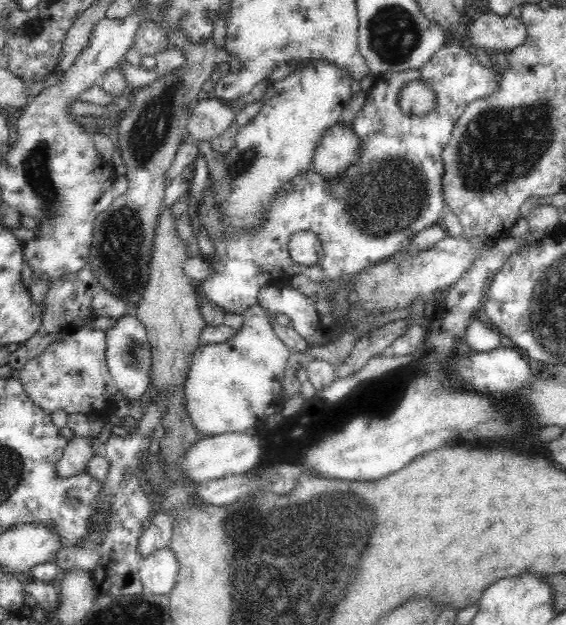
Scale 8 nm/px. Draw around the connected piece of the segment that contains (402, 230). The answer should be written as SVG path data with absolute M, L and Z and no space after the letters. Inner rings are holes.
M446 46L441 50L438 50L431 58L427 64L420 67L419 69L412 70L404 70L402 72L394 72L389 71L383 76L379 76L375 79L374 86L372 90L370 90L368 96L366 97L366 102L364 102L364 106L362 106L362 110L357 114L353 124L350 126L351 130L356 133L355 135L361 140L361 155L357 160L355 165L350 167L350 170L344 174L344 178L340 180L340 182L336 181L336 184L328 183L326 179L322 179L316 171L313 169L307 170L305 173L298 175L293 183L290 183L287 186L285 191L282 191L268 206L267 209L261 214L259 218L259 222L257 222L256 232L250 233L249 235L234 235L233 237L226 237L226 235L222 235L222 211L216 207L216 203L214 203L214 199L210 197L210 191L208 188L204 189L204 193L201 200L200 214L201 214L201 222L203 222L206 226L207 236L211 240L211 243L215 247L215 251L217 254L218 262L215 260L211 260L206 258L210 262L210 266L212 267L212 274L206 280L200 282L200 288L204 291L204 296L206 296L209 303L214 304L214 306L218 306L218 308L222 308L225 310L226 314L244 314L248 308L250 308L253 304L256 304L257 296L259 295L260 288L269 282L276 280L280 280L282 276L294 276L294 275L304 275L310 278L310 280L314 281L314 283L325 283L326 281L334 281L340 278L350 280L350 278L355 277L358 273L364 272L368 270L372 265L376 265L379 262L382 262L384 258L388 258L389 256L393 256L402 250L402 248L406 248L406 244L410 242L410 238L414 238L418 232L422 232L424 228L428 228L428 226L432 226L436 220L439 220L443 215L444 208L444 197L442 197L442 174L443 174L443 164L442 164L442 153L444 147L448 144L450 137L452 136L452 132L456 124L458 124L458 120L462 117L462 113L465 111L465 108L475 100L486 98L490 96L496 89L499 88L498 82L496 81L496 73L492 71L492 68L483 66L475 56L471 53L466 52L460 46ZM416 78L421 78L425 80L429 86L433 88L433 91L436 95L436 104L435 109L425 114L426 116L405 116L402 113L402 109L398 107L398 90L404 86L404 84L408 84L408 82L412 82L412 80L416 80ZM300 230L309 230L310 232L314 232L320 241L320 244L323 248L323 255L320 256L320 260L318 263L313 266L302 266L300 264L294 263L289 255L289 238L294 234L294 232L300 232Z

